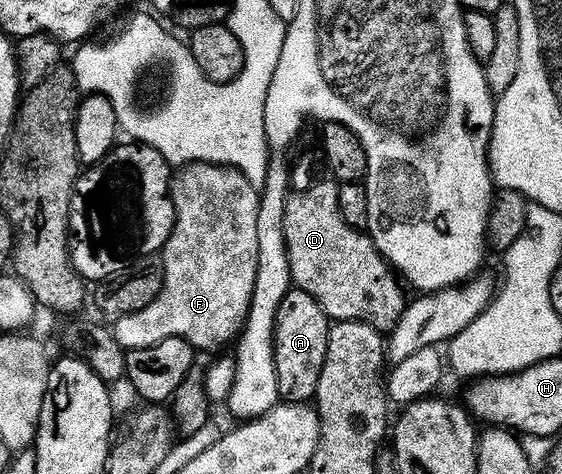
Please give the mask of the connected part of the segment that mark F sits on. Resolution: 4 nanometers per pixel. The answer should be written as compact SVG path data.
M186 164L175 169L172 177L172 201L174 202L174 214L176 217L174 218L174 226L170 230L170 238L162 249L162 263L164 265L164 285L162 290L158 294L158 298L154 298L154 302L150 302L150 306L142 306L142 310L138 310L134 314L126 314L114 321L116 341L125 350L150 346L154 342L162 342L162 338L170 338L171 336L181 336L183 340L188 341L192 345L193 349L213 350L212 348L226 343L228 339L231 341L239 333L248 311L248 304L252 301L254 278L256 277L256 267L258 266L258 210L260 209L260 193L256 187L237 168L231 168L228 164Z

